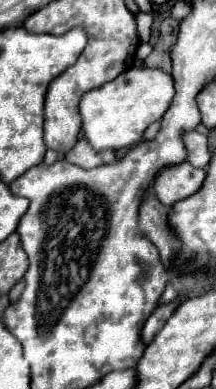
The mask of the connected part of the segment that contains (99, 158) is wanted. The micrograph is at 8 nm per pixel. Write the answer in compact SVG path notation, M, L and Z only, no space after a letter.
M79 139L77 145L65 155L65 159L83 169L91 169L97 165L113 163L117 157L113 151L93 151L93 147L87 143L87 139Z

